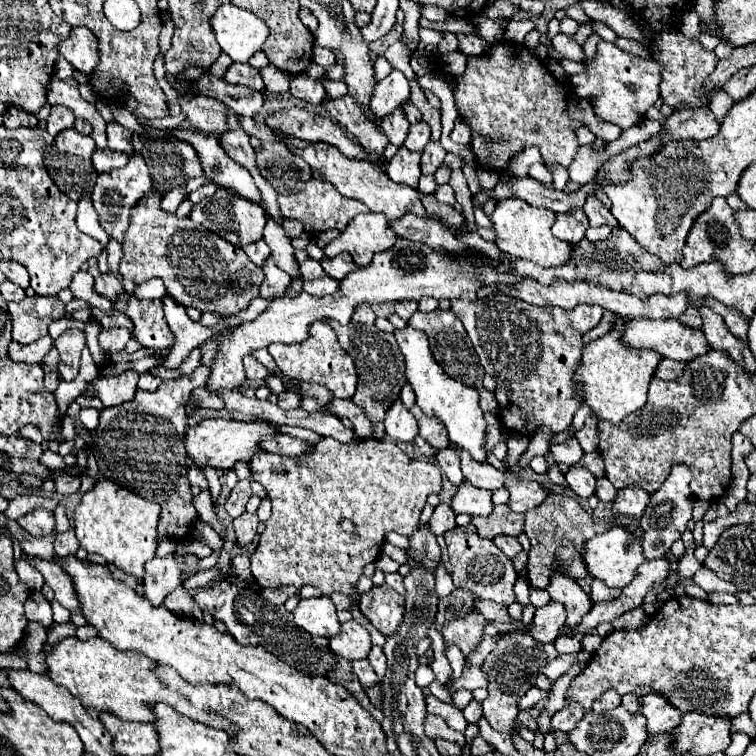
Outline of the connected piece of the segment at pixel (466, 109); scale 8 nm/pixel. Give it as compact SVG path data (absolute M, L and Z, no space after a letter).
M501 42L487 50L483 56L467 56L467 68L463 76L453 78L453 96L455 106L459 112L461 122L471 126L471 150L475 154L475 162L479 168L501 172L507 168L509 158L523 152L529 146L537 146L543 158L543 164L551 168L553 164L561 164L563 168L569 168L573 162L579 142L575 136L575 130L583 124L573 120L567 114L569 106L569 92L563 88L547 70L547 66L523 44L515 42Z

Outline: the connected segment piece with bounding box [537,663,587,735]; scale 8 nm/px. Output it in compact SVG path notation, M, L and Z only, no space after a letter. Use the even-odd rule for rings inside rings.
M573 664L553 686L551 686L551 696L547 698L547 702L545 702L544 710L539 715L537 719L539 720L539 728L543 735L546 735L550 732L550 719L553 717L555 712L559 712L563 706L565 706L565 692L567 692L567 688L569 688L569 684L571 684L571 680L584 670L587 666L585 664Z

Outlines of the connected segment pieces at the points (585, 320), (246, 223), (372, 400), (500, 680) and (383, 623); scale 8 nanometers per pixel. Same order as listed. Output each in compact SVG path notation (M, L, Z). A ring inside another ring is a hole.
M497 292L489 300L451 300L451 310L461 318L481 366L497 380L495 400L505 430L529 434L529 428L539 428L539 420L567 420L565 414L573 420L579 408L573 384L575 366L583 352L583 336L603 316L599 306L579 304L571 310L547 310Z
M217 190L211 198L201 200L193 206L189 218L211 230L213 234L221 236L233 246L243 248L245 244L253 244L263 238L263 226L265 226L265 210L261 206L255 206L253 202L245 202L243 198L235 194L227 194L227 190Z
M329 322L329 324L335 328L341 346L355 360L359 382L357 382L357 392L355 392L355 396L351 400L371 420L373 438L381 440L385 436L385 432L383 432L385 412L391 408L391 404L395 400L399 400L401 388L407 384L405 360L403 360L403 354L399 350L397 342L395 342L395 336L381 332L377 326L363 326L363 324L355 324L355 322L349 322L345 326L339 324L339 322Z
M507 632L507 634L497 634L495 638L497 638L497 646L483 664L483 670L487 670L487 676L489 676L489 686L487 686L489 696L483 700L483 716L489 720L491 728L511 738L513 736L511 726L519 714L519 700L523 692L529 690L531 674L535 674L537 668L545 666L547 660L553 660L559 654L553 644L535 642L525 632Z
M387 584L373 586L361 596L359 610L383 636L393 636L403 622L403 596Z

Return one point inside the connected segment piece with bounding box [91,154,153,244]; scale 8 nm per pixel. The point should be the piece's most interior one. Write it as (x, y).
(115, 193)

